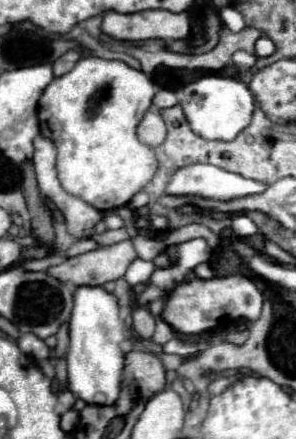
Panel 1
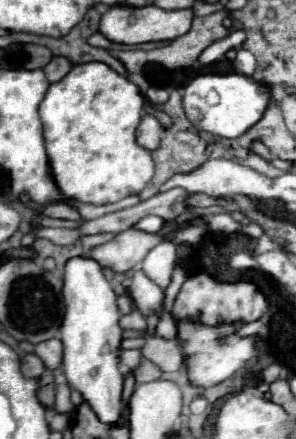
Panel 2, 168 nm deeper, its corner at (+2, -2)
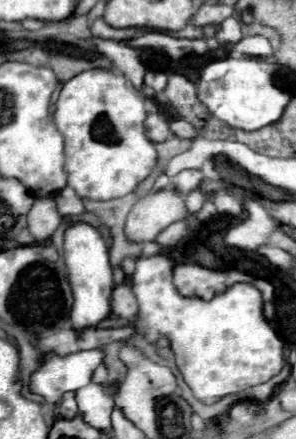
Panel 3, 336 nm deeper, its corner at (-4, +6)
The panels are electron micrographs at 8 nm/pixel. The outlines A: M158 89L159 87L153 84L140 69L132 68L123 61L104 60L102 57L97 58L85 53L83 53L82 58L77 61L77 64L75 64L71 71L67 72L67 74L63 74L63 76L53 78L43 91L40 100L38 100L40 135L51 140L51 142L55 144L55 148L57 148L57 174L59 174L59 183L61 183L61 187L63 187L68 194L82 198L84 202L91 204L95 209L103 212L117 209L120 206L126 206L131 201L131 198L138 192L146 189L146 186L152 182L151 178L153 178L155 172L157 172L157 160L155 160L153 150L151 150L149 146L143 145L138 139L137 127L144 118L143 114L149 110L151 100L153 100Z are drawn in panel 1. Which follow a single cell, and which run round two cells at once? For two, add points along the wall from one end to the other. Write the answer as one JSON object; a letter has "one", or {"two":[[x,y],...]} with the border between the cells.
{"A":"one"}

